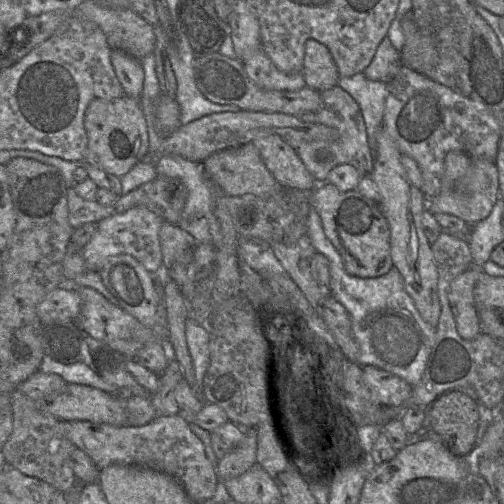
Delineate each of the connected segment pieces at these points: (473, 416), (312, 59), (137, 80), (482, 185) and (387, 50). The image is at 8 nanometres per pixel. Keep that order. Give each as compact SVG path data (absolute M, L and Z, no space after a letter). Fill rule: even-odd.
M454 389L438 397L426 408L431 429L456 456L466 457L477 442L478 401Z
M314 40L305 43L305 53L301 73L306 87L316 90L319 94L339 86L340 79L338 68L328 48Z
M111 49L111 64L122 86L123 94L139 99L144 80L141 60L121 50Z
M451 151L445 157L441 191L428 202L428 208L432 213L451 214L475 225L490 215L498 198L499 174L496 163L471 157L462 151Z
M386 37L378 46L364 74L370 80L387 82L399 72L401 66L405 66L402 63L401 51L395 49Z

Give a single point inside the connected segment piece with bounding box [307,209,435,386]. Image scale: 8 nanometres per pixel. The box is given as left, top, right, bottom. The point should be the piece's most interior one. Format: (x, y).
(391, 334)

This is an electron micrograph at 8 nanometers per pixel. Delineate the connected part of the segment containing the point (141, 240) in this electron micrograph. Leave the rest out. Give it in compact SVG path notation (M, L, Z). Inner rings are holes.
M138 206L98 222L97 231L84 246L87 269L99 270L114 256L127 254L134 257L149 272L156 272L163 265L160 228L165 221L146 207Z

